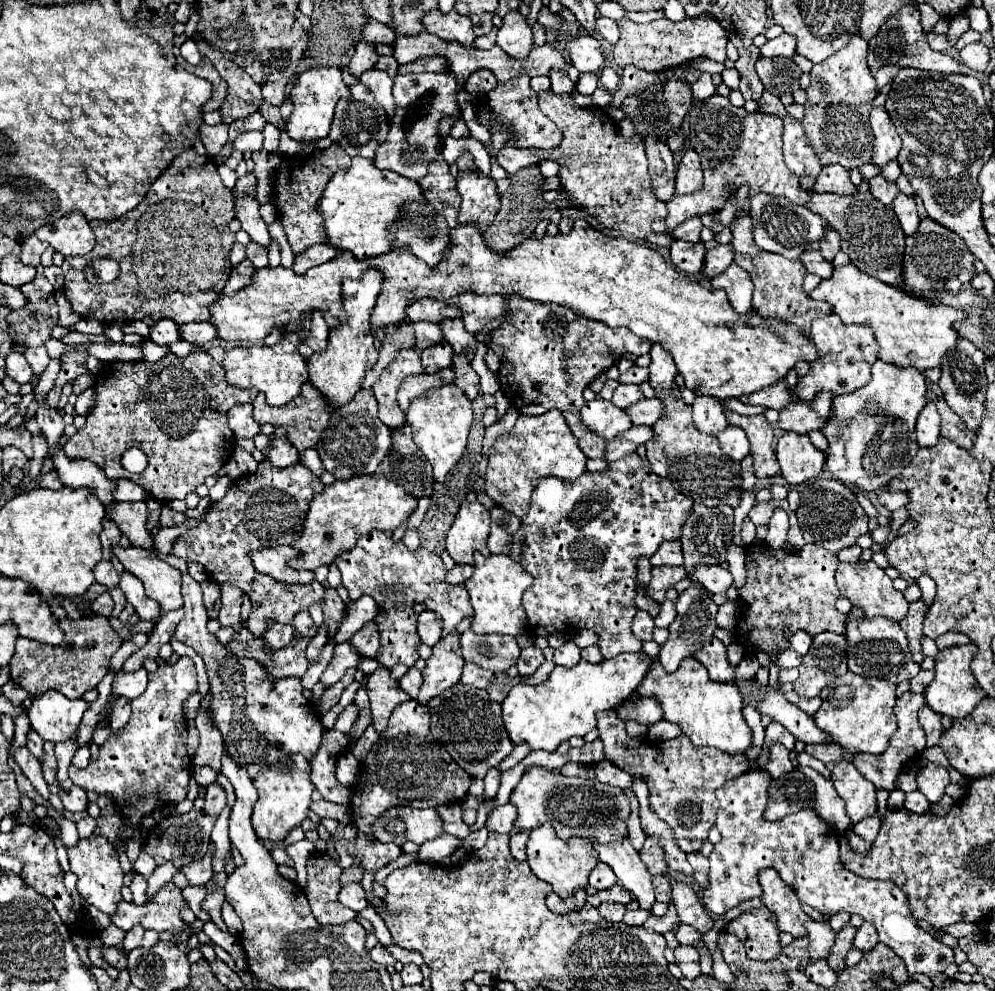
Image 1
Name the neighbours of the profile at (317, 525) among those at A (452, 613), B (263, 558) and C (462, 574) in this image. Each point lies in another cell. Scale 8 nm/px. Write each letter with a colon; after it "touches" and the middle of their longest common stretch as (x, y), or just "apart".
A: touches (358, 539)
B: touches (297, 559)
C: apart

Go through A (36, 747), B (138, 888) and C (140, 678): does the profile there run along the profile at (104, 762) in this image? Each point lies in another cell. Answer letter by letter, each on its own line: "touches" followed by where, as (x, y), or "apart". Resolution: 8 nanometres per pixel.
A: apart
B: apart
C: touches (144, 690)

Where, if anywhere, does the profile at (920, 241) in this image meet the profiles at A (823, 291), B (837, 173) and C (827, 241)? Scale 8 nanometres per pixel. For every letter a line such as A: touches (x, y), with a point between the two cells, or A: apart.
A: touches (906, 290)
B: apart
C: apart

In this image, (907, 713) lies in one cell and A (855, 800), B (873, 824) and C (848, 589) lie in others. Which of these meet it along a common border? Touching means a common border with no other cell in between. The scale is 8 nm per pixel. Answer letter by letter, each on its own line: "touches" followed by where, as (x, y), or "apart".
A: touches (862, 774)
B: apart
C: apart

